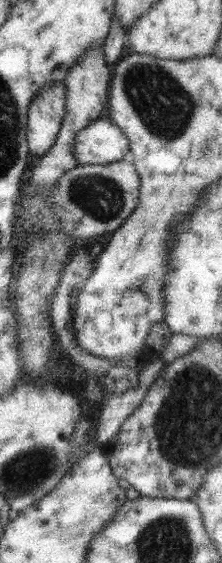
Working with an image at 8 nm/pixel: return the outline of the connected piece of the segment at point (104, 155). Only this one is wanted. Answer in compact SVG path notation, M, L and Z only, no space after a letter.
M100 118L77 133L73 156L82 165L106 165L129 159L129 141L111 119Z

